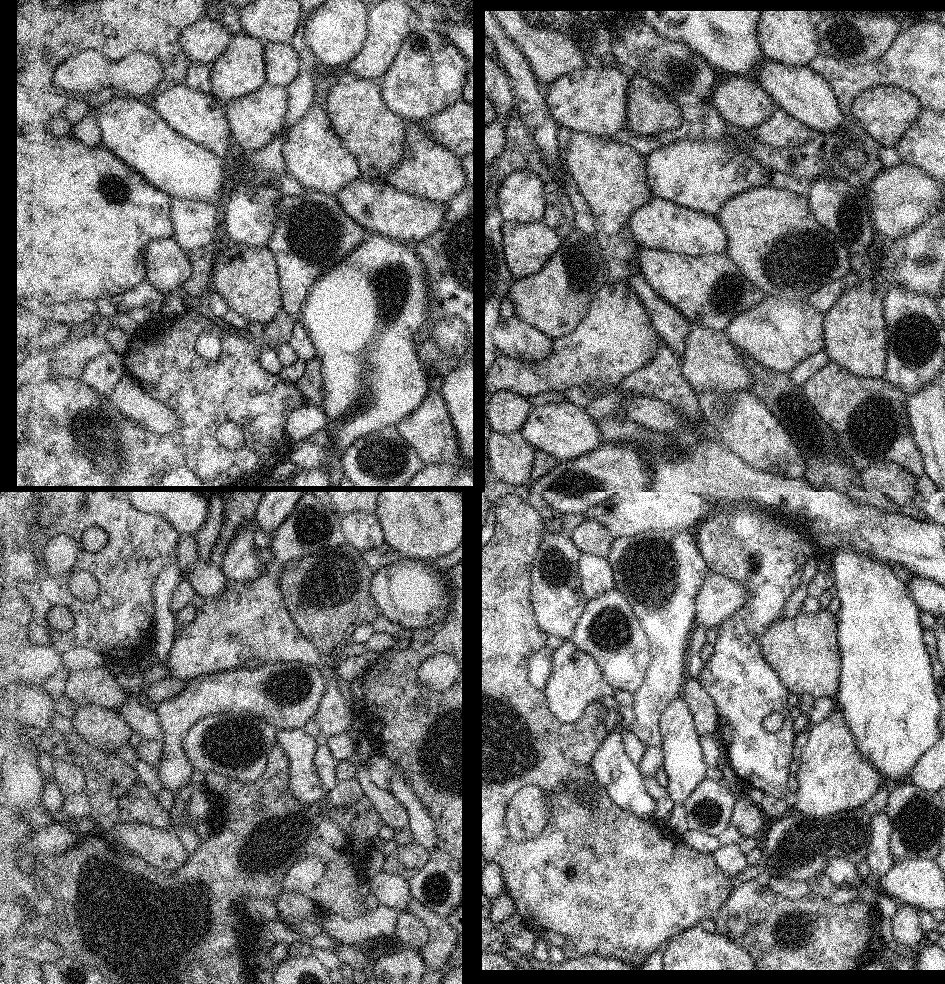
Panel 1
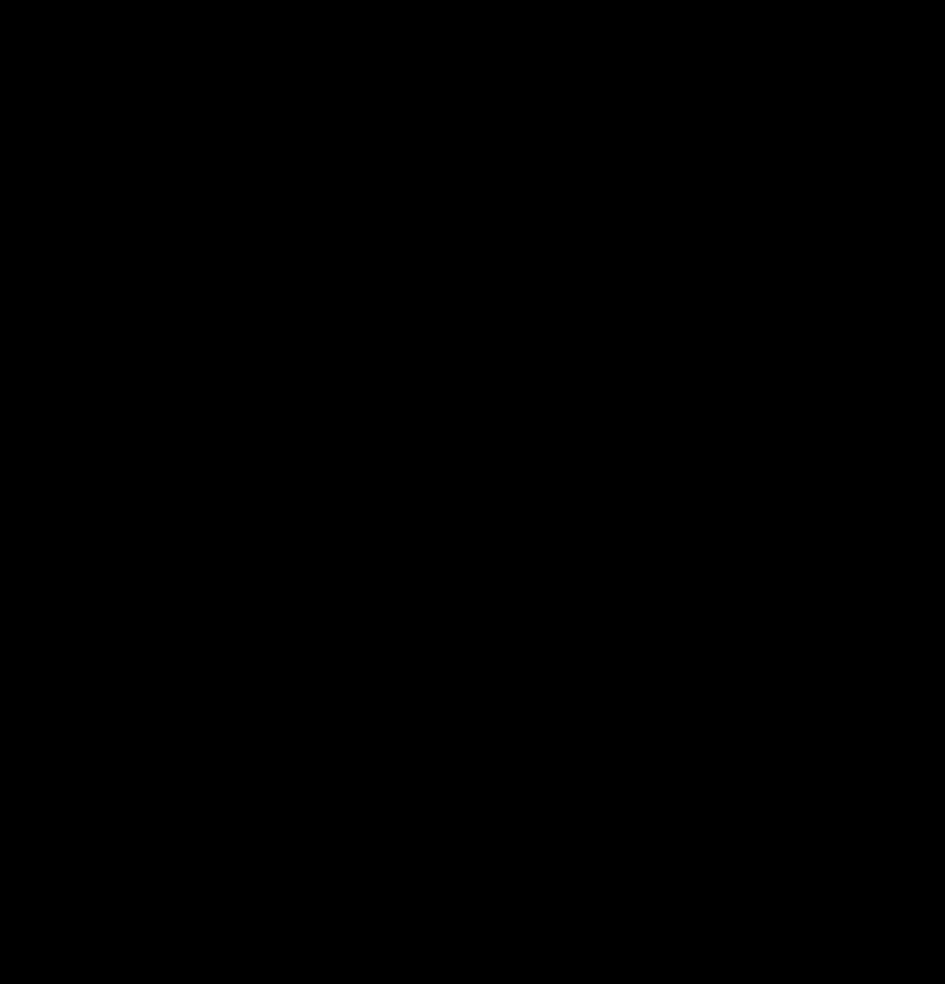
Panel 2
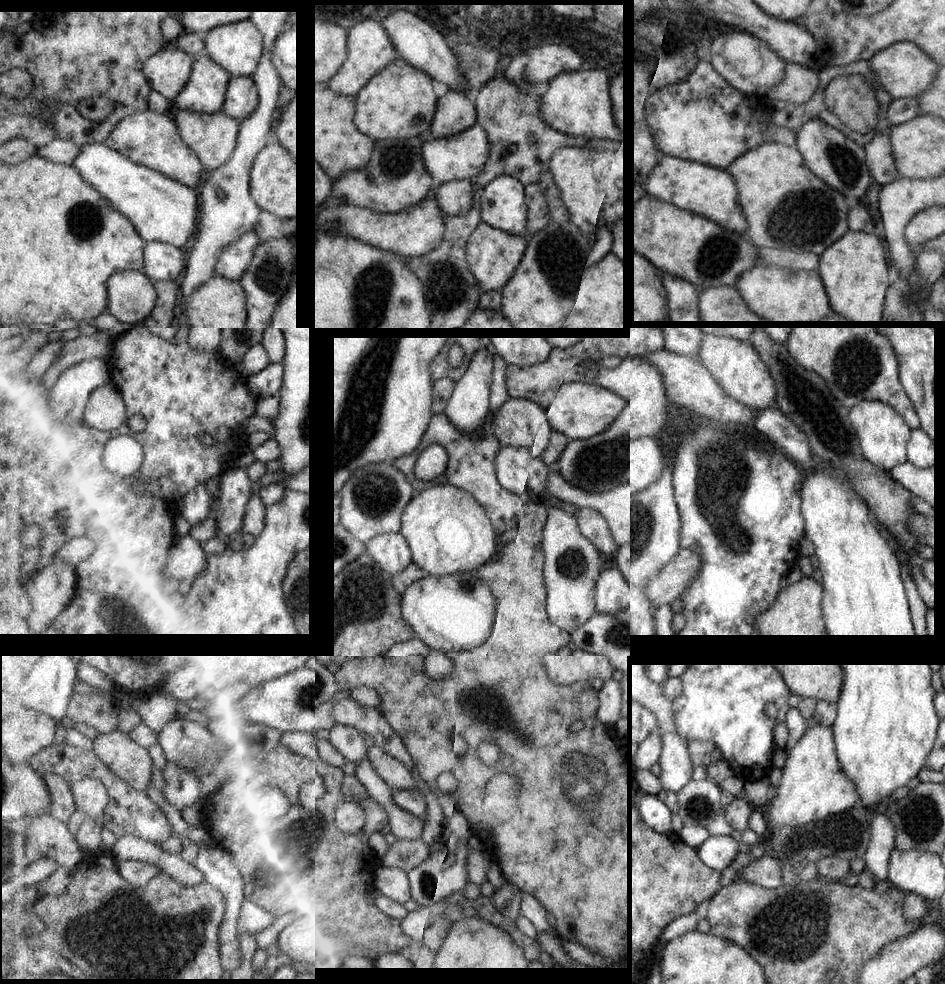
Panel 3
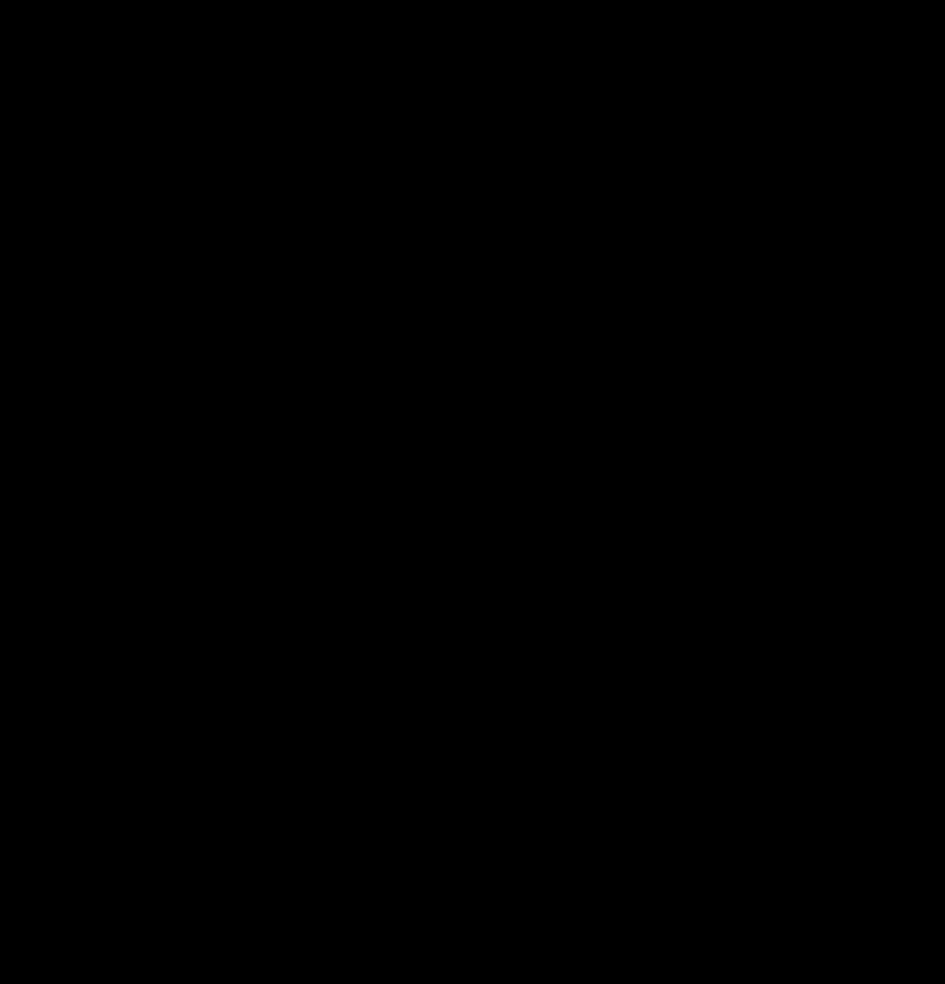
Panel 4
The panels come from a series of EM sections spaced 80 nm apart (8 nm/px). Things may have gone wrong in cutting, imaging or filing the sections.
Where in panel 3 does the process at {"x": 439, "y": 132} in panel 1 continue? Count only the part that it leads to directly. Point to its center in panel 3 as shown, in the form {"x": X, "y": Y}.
{"x": 460, "y": 158}

